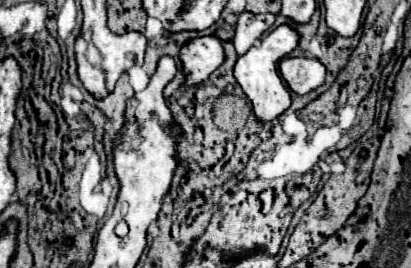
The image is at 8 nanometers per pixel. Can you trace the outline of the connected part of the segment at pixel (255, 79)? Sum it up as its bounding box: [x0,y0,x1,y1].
[233,24,299,136]

